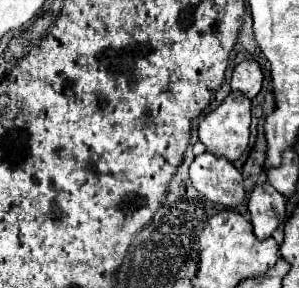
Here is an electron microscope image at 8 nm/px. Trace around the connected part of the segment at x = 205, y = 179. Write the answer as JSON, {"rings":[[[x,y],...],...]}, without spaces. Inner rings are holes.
{"rings":[[[203,152],[191,162],[189,178],[199,194],[227,208],[235,208],[245,196],[239,170],[223,158],[213,158],[209,152]]]}

